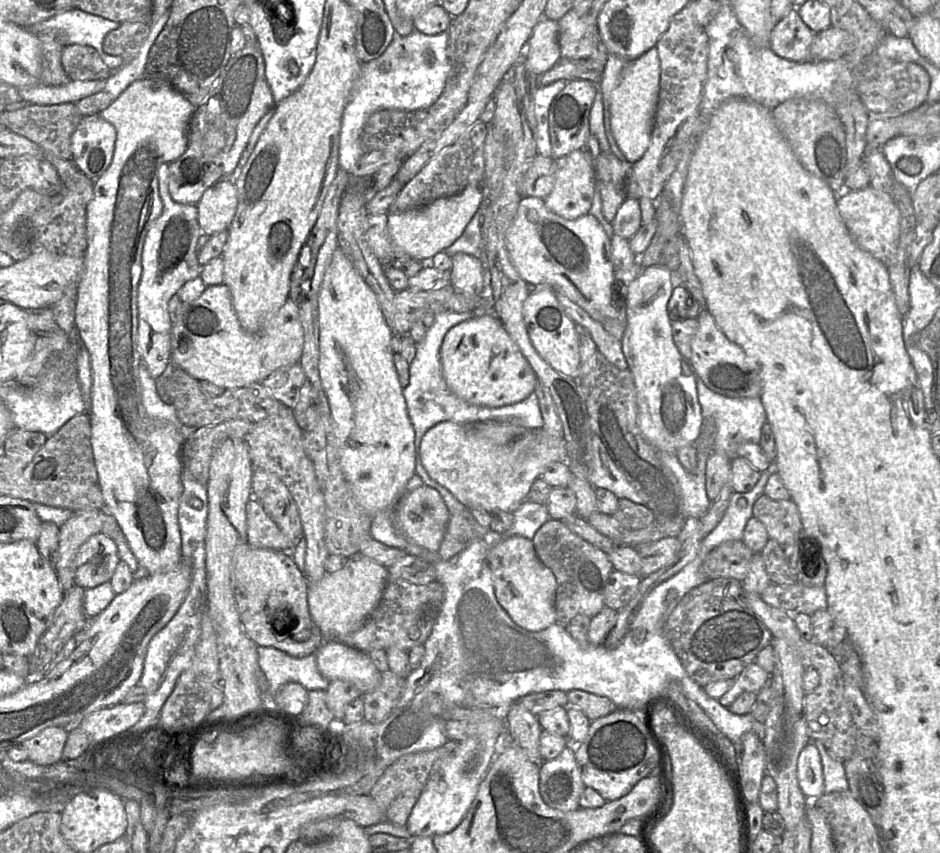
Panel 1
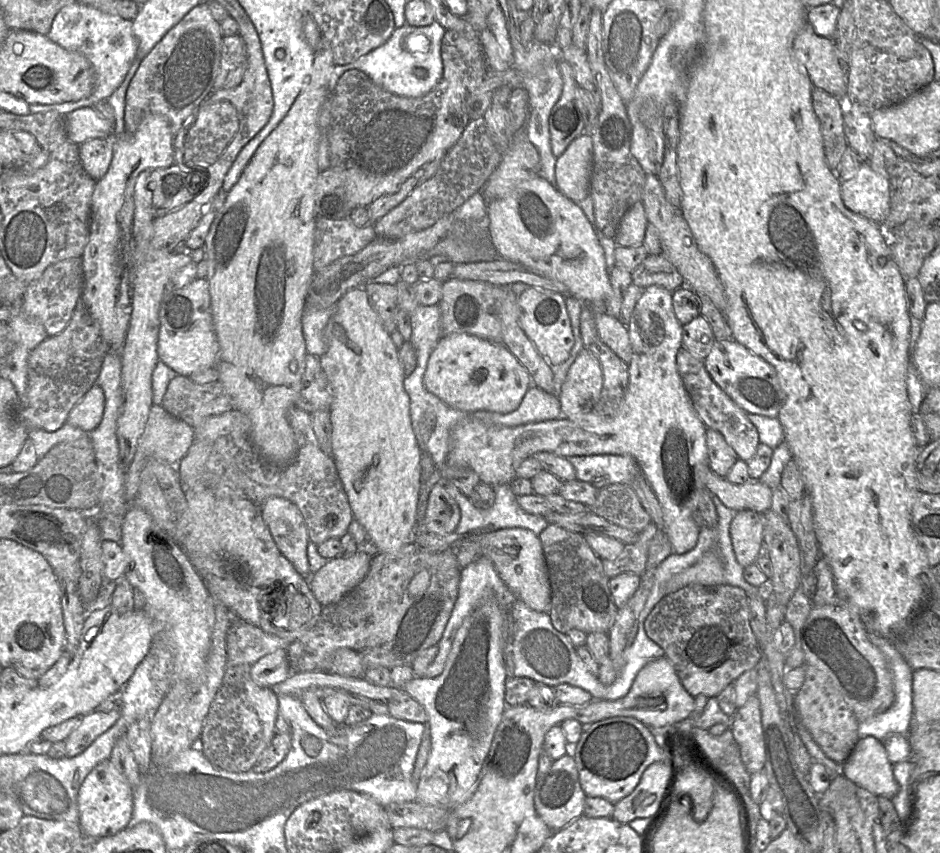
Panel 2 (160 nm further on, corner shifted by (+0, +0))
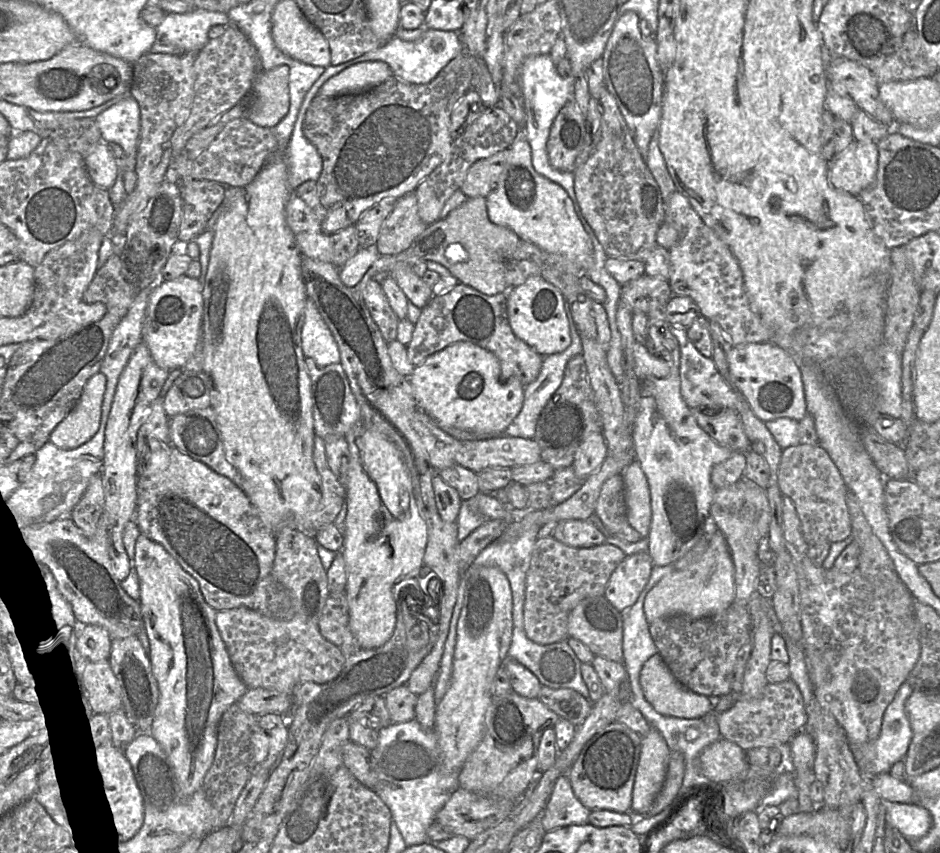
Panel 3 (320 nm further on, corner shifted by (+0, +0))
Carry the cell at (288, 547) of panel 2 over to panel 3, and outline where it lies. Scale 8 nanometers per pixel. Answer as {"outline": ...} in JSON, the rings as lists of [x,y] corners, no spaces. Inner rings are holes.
{"outline":[[[282,526],[275,533],[276,553],[272,568],[274,580],[290,595],[294,615],[289,620],[273,619],[246,607],[216,613],[216,626],[227,649],[231,664],[248,689],[266,688],[292,695],[294,688],[305,681],[327,683],[335,679],[344,665],[341,650],[323,638],[319,618],[329,597],[328,578],[318,555],[318,543],[295,527]]]}

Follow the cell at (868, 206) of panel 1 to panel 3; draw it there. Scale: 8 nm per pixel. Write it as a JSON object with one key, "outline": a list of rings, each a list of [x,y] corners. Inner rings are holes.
{"outline":[[[854,140],[828,162],[831,186],[858,196],[875,179],[878,169],[877,142]]]}

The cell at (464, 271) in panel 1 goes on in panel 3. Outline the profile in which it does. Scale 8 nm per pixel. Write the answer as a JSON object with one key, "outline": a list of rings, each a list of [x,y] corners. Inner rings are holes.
{"outline":[[[461,282],[448,292],[433,296],[422,308],[407,345],[409,361],[417,367],[430,355],[449,345],[471,342],[497,357],[502,380],[517,378],[525,386],[530,384],[540,373],[543,357],[513,332],[508,320],[507,296],[505,293],[487,295]]]}

